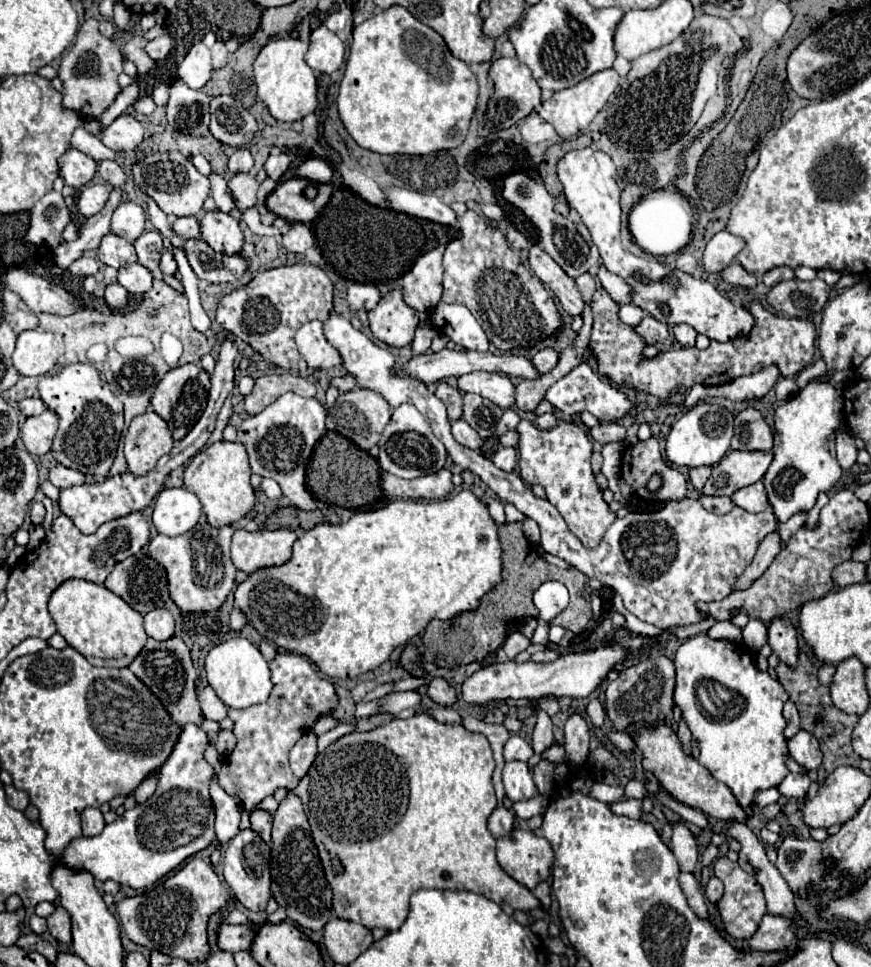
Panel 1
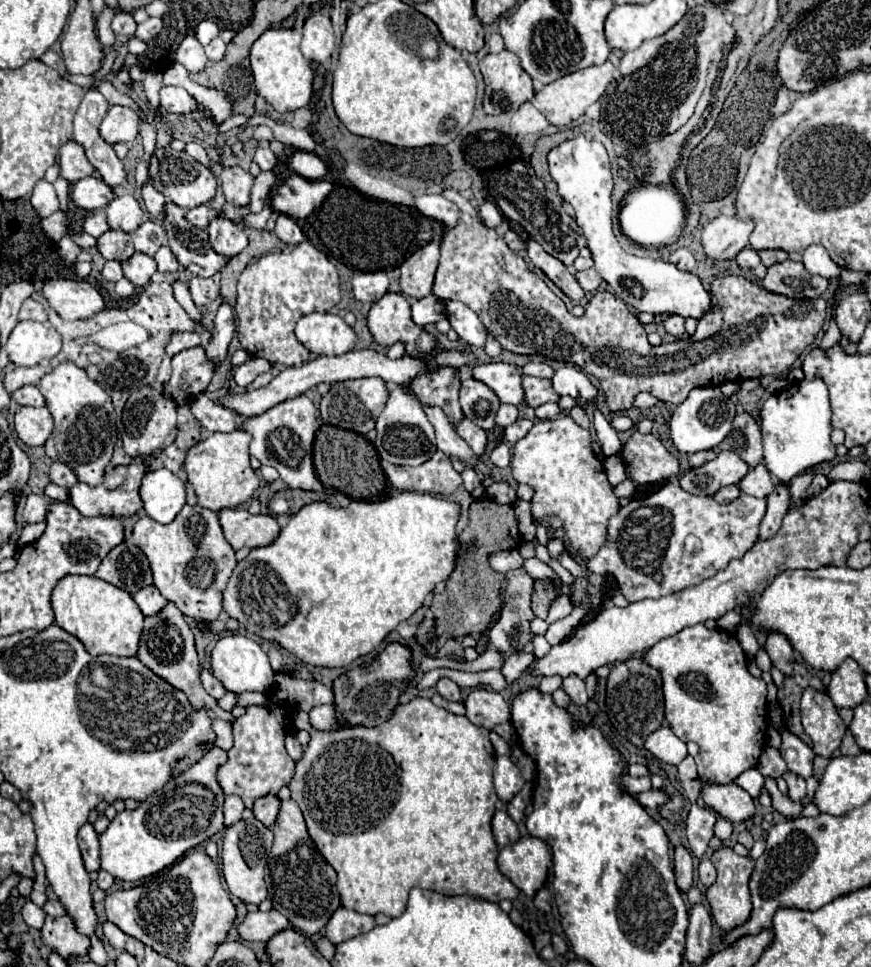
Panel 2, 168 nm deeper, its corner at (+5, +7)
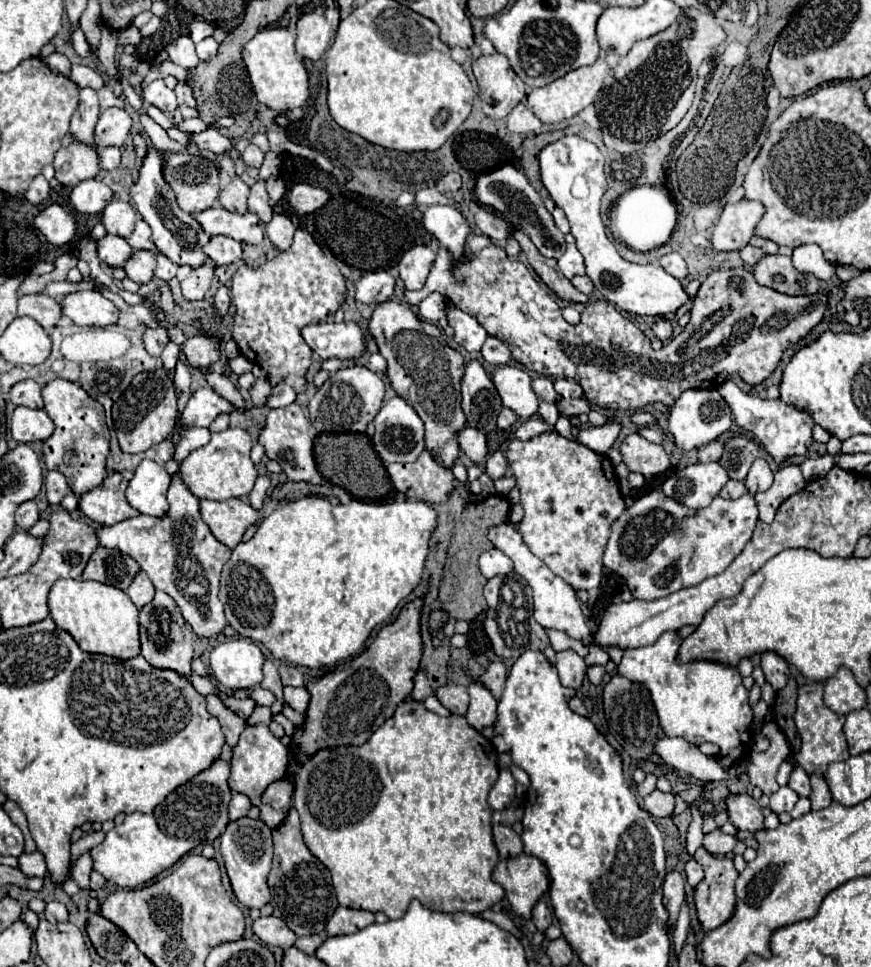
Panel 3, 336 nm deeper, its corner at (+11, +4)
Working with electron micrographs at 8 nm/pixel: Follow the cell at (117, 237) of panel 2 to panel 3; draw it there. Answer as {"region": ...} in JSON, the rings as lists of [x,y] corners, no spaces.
{"region":[[[106,235],[98,241],[98,257],[102,263],[106,263],[112,269],[122,267],[130,255],[132,255],[132,247],[124,237]]]}

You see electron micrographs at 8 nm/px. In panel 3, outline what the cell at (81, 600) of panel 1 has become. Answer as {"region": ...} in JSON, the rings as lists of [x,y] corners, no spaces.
{"region":[[[58,579],[50,589],[48,607],[56,625],[68,631],[82,651],[102,653],[116,659],[132,659],[140,655],[138,609],[122,589],[98,581]]]}

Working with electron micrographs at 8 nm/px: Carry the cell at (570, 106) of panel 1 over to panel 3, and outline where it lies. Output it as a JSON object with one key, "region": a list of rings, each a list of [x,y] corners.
{"region":[[[600,57],[594,65],[574,69],[574,71],[566,73],[564,77],[552,81],[552,83],[546,85],[546,87],[532,89],[530,95],[528,95],[528,103],[526,103],[526,105],[532,109],[532,113],[534,113],[542,123],[558,123],[558,121],[570,119],[570,117],[578,115],[584,107],[588,107],[588,105],[594,101],[594,97],[598,95],[598,91],[600,91],[602,85],[604,85],[604,79],[606,79],[608,71],[610,71],[610,67],[608,67],[606,59]]]}

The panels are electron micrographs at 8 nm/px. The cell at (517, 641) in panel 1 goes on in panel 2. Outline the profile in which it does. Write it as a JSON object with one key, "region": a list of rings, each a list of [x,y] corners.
{"region":[[[520,566],[516,570],[506,572],[508,582],[502,588],[504,606],[500,620],[490,628],[490,642],[496,650],[504,654],[520,652],[530,644],[530,620],[534,612],[530,610],[530,594],[532,594],[532,578]]]}

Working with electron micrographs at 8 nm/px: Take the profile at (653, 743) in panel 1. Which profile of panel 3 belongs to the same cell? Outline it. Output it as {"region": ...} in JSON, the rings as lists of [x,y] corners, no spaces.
{"region":[[[732,795],[726,799],[726,811],[730,823],[738,829],[748,829],[750,833],[764,829],[764,815],[760,805],[750,795]]]}

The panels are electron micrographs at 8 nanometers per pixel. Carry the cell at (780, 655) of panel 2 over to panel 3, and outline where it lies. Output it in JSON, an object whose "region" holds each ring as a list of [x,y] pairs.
{"region":[[[762,653],[762,663],[760,663],[764,675],[766,675],[766,681],[772,685],[774,691],[780,691],[782,687],[786,687],[786,681],[788,681],[788,663],[778,657],[776,653]]]}

